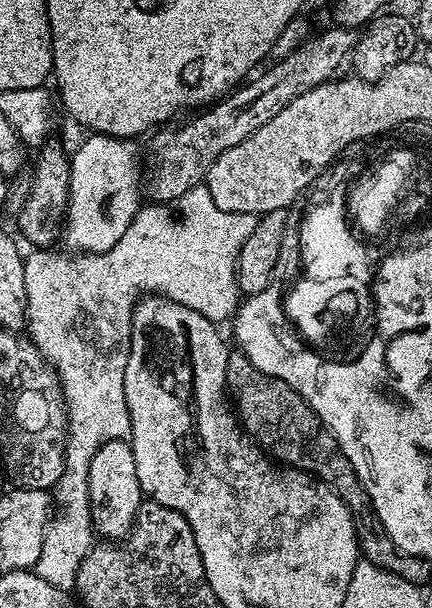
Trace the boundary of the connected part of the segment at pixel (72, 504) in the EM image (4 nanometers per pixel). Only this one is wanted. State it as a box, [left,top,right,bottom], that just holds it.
[24,184,258,589]

